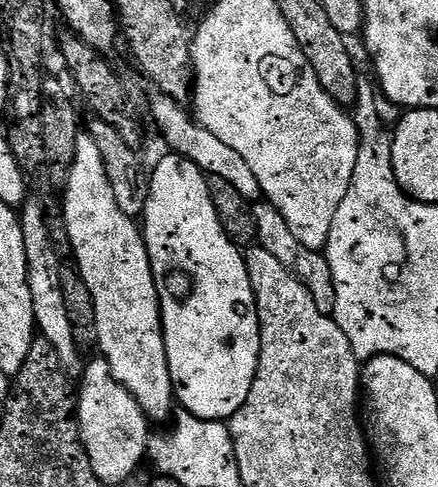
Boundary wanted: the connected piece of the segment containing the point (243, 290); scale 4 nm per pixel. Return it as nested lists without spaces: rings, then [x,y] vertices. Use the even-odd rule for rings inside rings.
[[[169,152],[166,155],[166,158],[154,170],[151,170],[149,199],[143,215],[143,233],[145,235],[145,247],[153,265],[153,279],[157,282],[157,294],[161,297],[161,327],[167,348],[167,364],[171,368],[173,393],[184,413],[194,414],[196,418],[211,420],[212,422],[225,422],[233,418],[235,412],[239,412],[239,408],[243,408],[243,400],[247,400],[247,392],[251,392],[251,384],[257,375],[259,352],[261,351],[261,325],[257,315],[257,301],[255,300],[255,292],[251,288],[251,280],[247,276],[244,253],[239,249],[237,243],[227,236],[227,232],[219,220],[219,212],[215,212],[215,204],[211,200],[211,192],[209,191],[209,178],[197,165],[191,160],[187,160],[182,154]]]

